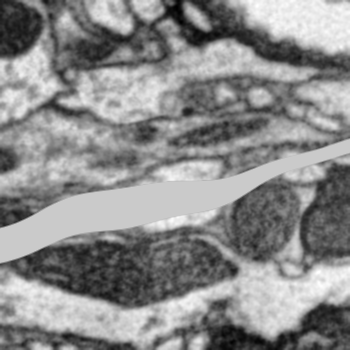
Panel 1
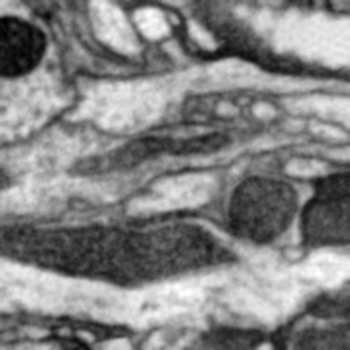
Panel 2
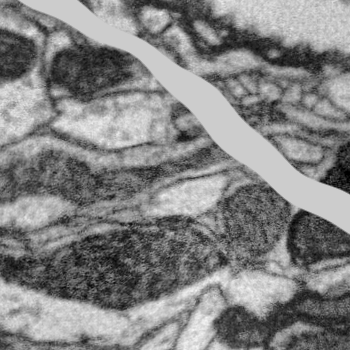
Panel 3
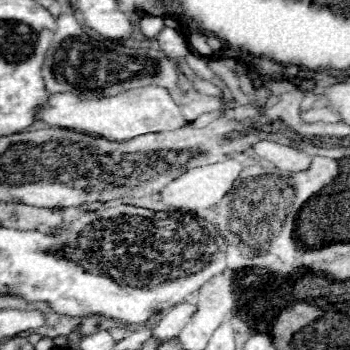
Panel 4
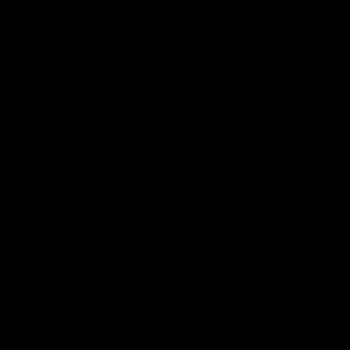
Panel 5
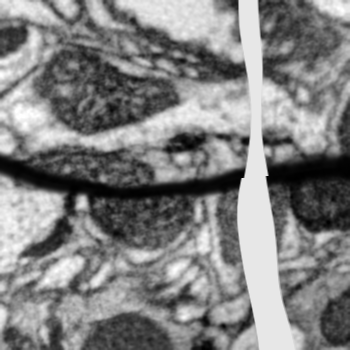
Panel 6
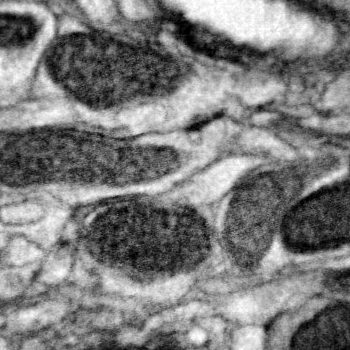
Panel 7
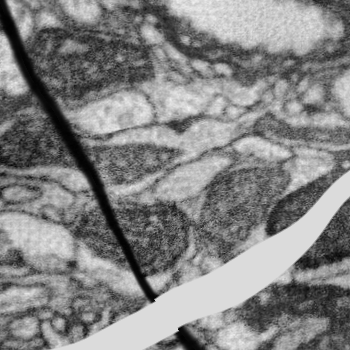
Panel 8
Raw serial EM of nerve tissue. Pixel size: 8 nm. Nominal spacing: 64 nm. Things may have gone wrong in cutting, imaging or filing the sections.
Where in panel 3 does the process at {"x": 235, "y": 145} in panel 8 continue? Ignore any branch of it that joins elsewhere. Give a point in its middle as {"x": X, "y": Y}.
{"x": 300, "y": 150}

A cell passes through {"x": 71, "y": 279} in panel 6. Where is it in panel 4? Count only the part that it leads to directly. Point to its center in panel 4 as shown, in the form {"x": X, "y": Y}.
{"x": 10, "y": 323}

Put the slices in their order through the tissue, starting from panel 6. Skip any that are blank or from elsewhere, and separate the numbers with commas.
6, 7, 8, 4, 3, 1, 2

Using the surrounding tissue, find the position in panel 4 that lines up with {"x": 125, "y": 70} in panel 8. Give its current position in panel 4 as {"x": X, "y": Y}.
{"x": 146, "y": 76}

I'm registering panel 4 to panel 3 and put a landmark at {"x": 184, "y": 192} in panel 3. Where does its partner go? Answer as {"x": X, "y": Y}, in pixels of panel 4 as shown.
{"x": 190, "y": 183}

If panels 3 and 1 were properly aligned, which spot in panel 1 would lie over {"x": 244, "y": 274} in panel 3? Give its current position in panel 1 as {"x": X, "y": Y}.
{"x": 251, "y": 281}

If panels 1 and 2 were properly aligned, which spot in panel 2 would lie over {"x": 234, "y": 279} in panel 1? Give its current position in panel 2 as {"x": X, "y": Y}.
{"x": 231, "y": 266}

